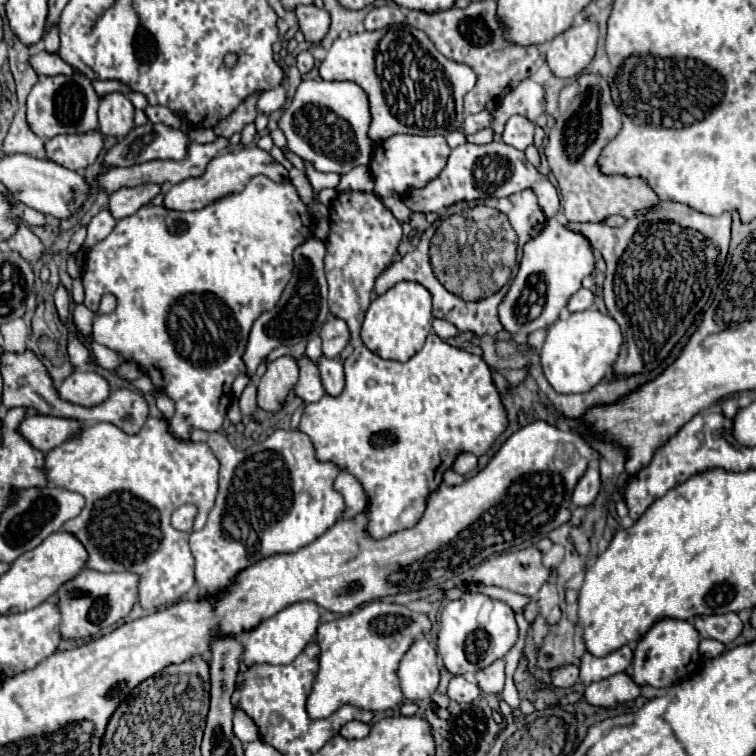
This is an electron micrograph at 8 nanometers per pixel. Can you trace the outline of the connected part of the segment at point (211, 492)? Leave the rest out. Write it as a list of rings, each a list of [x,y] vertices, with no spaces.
[[[147,418],[145,426],[137,434],[127,434],[121,428],[101,422],[83,426],[81,434],[47,452],[45,474],[51,486],[61,486],[79,492],[85,498],[85,508],[79,516],[63,524],[63,530],[71,532],[81,540],[89,552],[87,568],[99,572],[135,572],[141,576],[139,584],[139,604],[143,608],[163,608],[181,600],[195,586],[195,564],[189,550],[189,534],[179,532],[171,526],[171,514],[183,504],[195,504],[199,514],[195,518],[193,530],[205,526],[207,514],[213,508],[217,488],[219,488],[219,460],[207,442],[179,440],[171,434],[165,418]]]

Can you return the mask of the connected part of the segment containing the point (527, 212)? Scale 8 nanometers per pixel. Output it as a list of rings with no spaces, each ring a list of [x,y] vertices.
[[[523,190],[523,192],[517,192],[517,194],[509,196],[509,198],[501,198],[501,200],[495,200],[495,202],[497,202],[495,206],[509,216],[509,222],[513,224],[513,228],[517,232],[518,268],[525,242],[535,238],[543,230],[547,218],[543,216],[543,212],[541,212],[541,208],[537,204],[537,196],[531,190]]]

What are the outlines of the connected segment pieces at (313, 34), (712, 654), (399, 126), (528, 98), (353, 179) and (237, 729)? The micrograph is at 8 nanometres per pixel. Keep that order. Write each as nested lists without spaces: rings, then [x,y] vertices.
[[[297,6],[295,16],[299,20],[305,42],[311,46],[319,46],[331,26],[329,12],[317,6]]]
[[[701,640],[699,652],[701,652],[701,656],[705,660],[713,660],[713,658],[717,658],[717,656],[721,656],[725,652],[725,646],[721,642],[717,642],[717,640]]]
[[[393,24],[389,28],[351,34],[347,38],[337,38],[329,48],[323,64],[319,64],[319,74],[323,80],[349,80],[359,84],[369,96],[371,108],[371,128],[369,138],[373,142],[387,140],[395,134],[417,134],[417,136],[447,136],[451,132],[463,130],[463,98],[475,86],[477,74],[471,66],[445,58],[429,40],[429,36],[409,24]]]
[[[525,78],[513,92],[509,92],[497,112],[495,112],[495,118],[493,118],[493,130],[499,138],[499,134],[503,132],[503,124],[509,116],[515,116],[515,114],[521,114],[525,118],[529,118],[531,122],[535,122],[541,114],[543,114],[543,102],[545,102],[545,92],[543,92],[543,86],[537,84],[535,80],[531,78]]]
[[[357,166],[347,174],[343,174],[337,190],[339,192],[347,192],[347,190],[367,190],[367,192],[371,192],[371,190],[374,190],[374,178],[369,166]]]
[[[235,712],[235,718],[233,718],[233,734],[235,734],[243,744],[245,744],[245,742],[259,740],[257,726],[253,724],[253,720],[249,720],[249,716],[245,716],[245,712]]]

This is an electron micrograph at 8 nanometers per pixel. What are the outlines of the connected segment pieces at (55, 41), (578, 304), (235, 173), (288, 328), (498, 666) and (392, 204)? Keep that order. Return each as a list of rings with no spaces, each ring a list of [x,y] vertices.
[[[57,26],[49,28],[49,36],[43,38],[43,44],[45,44],[45,52],[49,52],[49,54],[57,54],[57,52],[59,52],[59,34],[57,34]]]
[[[581,288],[581,290],[577,290],[577,292],[571,296],[571,300],[569,300],[569,304],[567,304],[567,310],[569,310],[569,312],[589,310],[589,308],[593,308],[593,300],[595,300],[593,292],[587,290],[587,288]]]
[[[247,146],[247,148],[241,148],[239,152],[229,152],[229,154],[215,156],[207,164],[207,168],[201,176],[187,178],[187,180],[171,186],[171,190],[165,192],[165,202],[163,204],[167,208],[173,208],[173,210],[197,210],[197,208],[203,208],[205,204],[211,204],[213,200],[217,200],[221,196],[227,196],[229,192],[239,192],[257,174],[265,174],[273,182],[279,182],[279,184],[289,180],[287,170],[279,162],[275,162],[269,152],[265,152],[257,146]]]
[[[311,236],[303,244],[299,244],[293,252],[293,276],[287,282],[281,300],[275,304],[275,308],[261,312],[261,316],[255,320],[251,328],[247,348],[243,352],[245,374],[249,376],[249,384],[239,396],[239,408],[245,416],[251,416],[257,408],[257,386],[253,386],[257,366],[279,346],[295,346],[301,340],[309,340],[315,332],[319,332],[321,324],[327,320],[329,308],[327,308],[327,280],[323,272],[323,258],[325,258],[325,244],[317,236]]]
[[[495,660],[489,668],[477,672],[477,684],[487,694],[501,694],[505,686],[505,660]]]
[[[391,196],[391,198],[385,198],[385,206],[397,216],[397,220],[399,222],[407,222],[409,220],[409,214],[411,214],[411,210],[399,200],[399,198],[395,198],[395,196]]]

